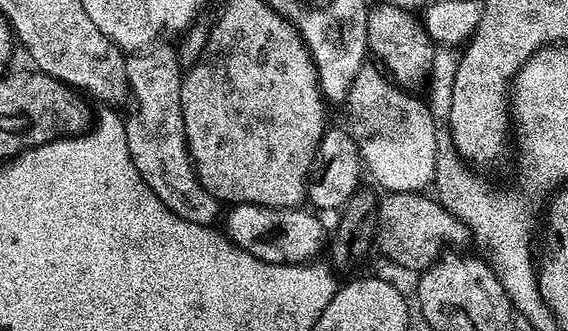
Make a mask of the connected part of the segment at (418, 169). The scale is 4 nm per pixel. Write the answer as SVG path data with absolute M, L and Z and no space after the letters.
M376 64L373 65L361 66L343 102L343 108L349 112L347 129L357 144L357 155L364 172L370 173L382 185L382 190L391 193L428 190L435 175L438 122L420 96L412 97L396 89L392 85L394 82Z

